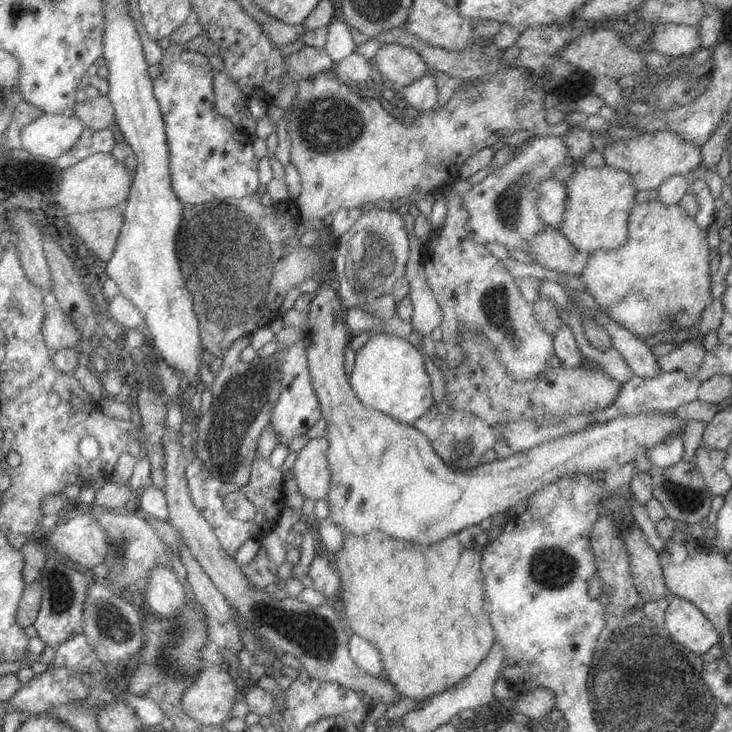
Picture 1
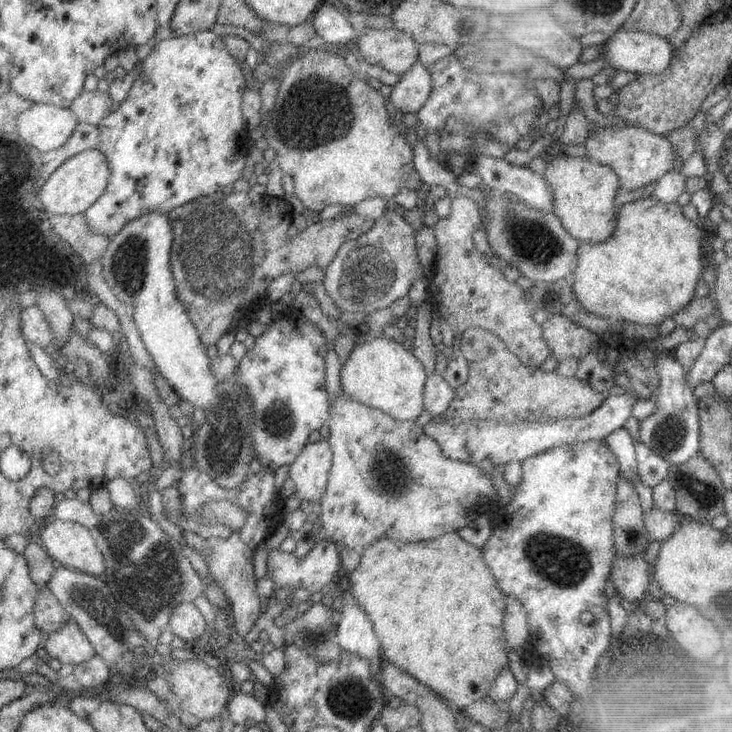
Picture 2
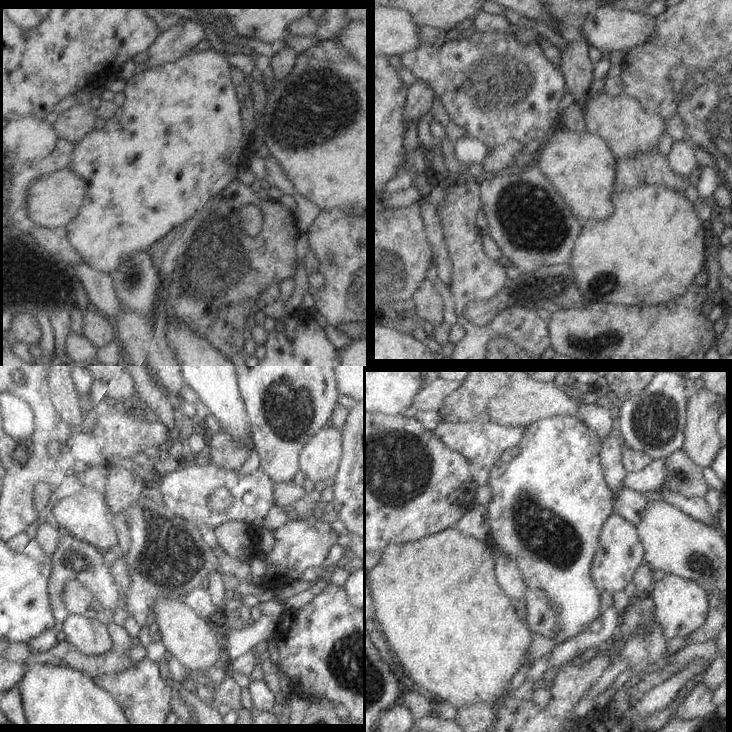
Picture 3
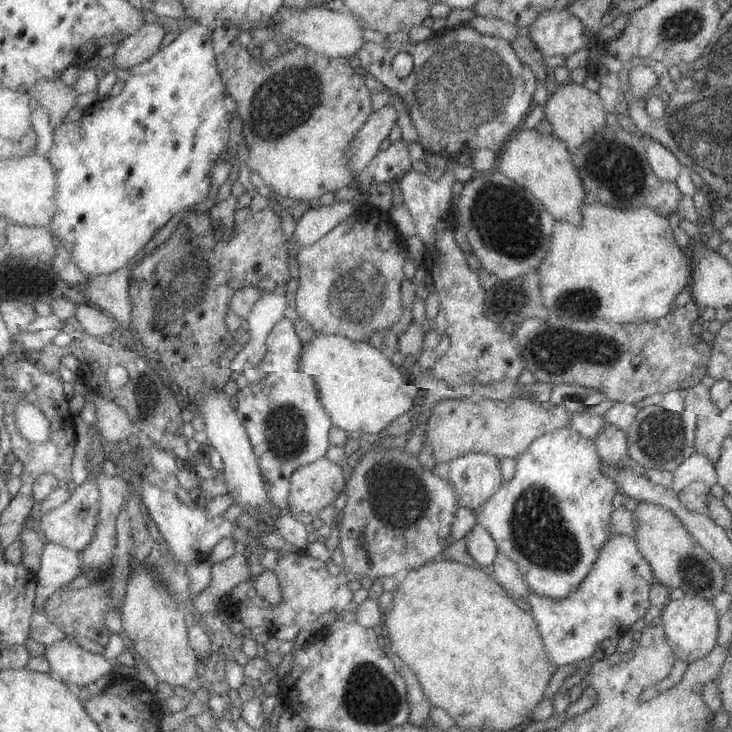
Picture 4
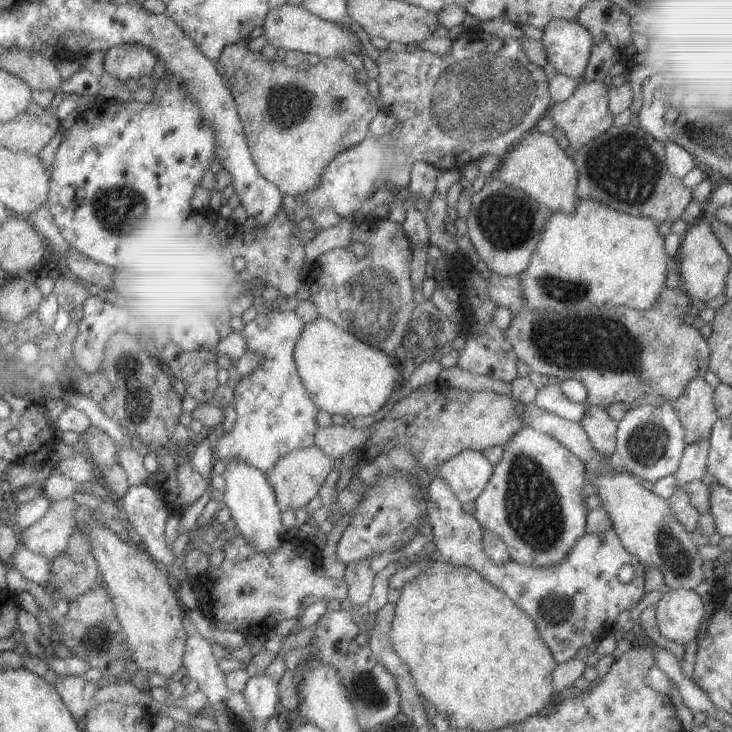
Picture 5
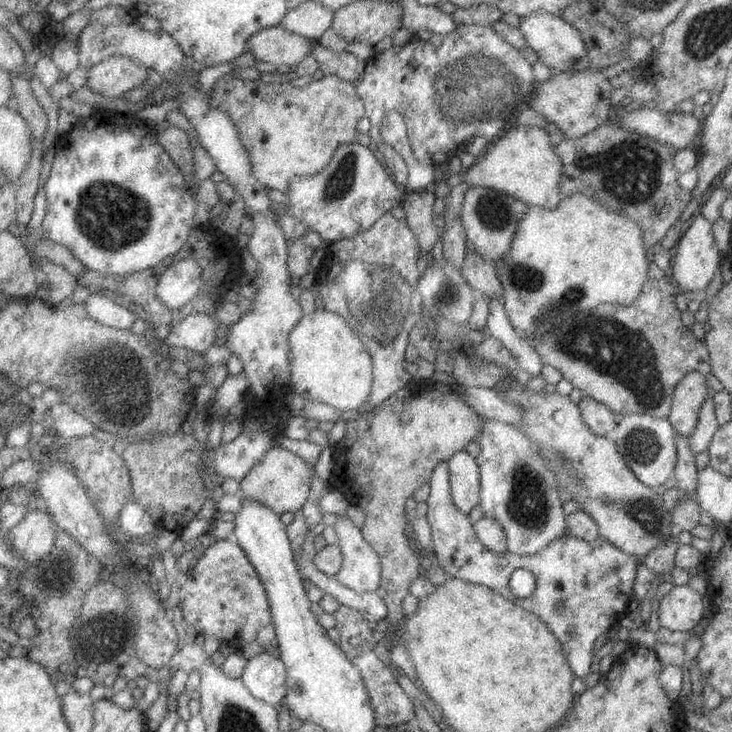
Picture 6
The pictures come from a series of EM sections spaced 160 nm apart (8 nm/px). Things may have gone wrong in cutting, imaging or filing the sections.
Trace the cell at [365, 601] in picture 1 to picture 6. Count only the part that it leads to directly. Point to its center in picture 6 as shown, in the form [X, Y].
[501, 678]

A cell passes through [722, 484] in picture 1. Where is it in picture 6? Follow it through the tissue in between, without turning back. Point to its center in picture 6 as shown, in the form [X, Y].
[689, 394]

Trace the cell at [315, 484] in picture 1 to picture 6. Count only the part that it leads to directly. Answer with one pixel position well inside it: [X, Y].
[280, 481]

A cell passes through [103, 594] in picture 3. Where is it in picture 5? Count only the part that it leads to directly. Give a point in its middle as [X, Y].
[34, 566]

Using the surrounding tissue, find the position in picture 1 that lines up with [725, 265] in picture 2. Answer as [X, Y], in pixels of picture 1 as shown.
[723, 268]

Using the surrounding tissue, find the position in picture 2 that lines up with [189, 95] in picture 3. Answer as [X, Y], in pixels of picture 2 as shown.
[192, 80]

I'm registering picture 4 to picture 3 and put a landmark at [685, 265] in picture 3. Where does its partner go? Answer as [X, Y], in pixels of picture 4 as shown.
[675, 287]

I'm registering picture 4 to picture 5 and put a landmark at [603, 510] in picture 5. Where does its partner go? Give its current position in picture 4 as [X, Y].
[611, 512]

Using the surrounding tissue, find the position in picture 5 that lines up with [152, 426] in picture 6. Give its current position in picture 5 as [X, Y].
[155, 424]

